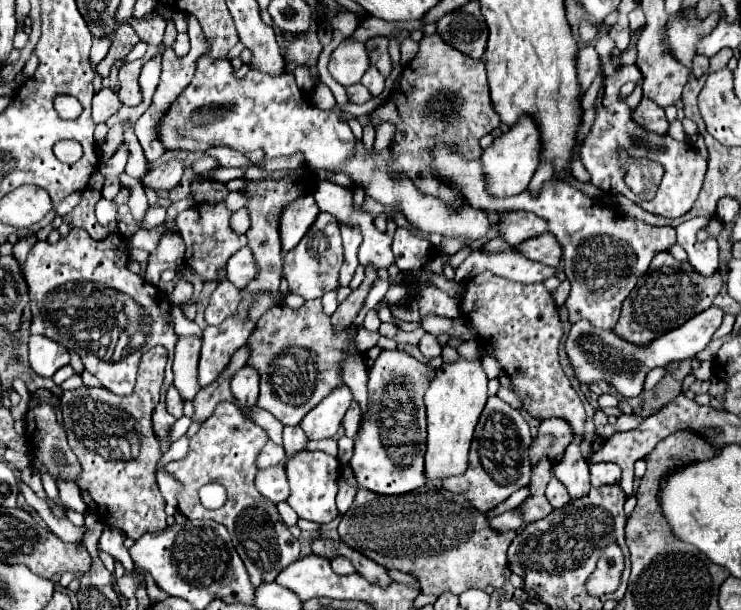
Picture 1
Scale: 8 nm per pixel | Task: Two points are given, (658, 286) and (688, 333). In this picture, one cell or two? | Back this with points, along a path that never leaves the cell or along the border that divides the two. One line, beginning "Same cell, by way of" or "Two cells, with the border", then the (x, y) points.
Two cells, with the border (649, 345), (650, 341), (656, 340), (659, 336), (664, 336), (675, 328), (680, 328), (687, 320), (692, 320), (693, 316), (704, 312), (713, 305)

